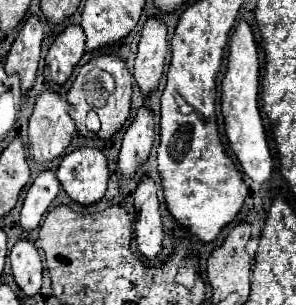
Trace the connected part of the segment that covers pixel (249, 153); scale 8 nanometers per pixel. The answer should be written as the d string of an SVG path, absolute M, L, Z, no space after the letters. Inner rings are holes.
M242 20L234 36L230 38L230 56L228 56L228 68L220 86L220 110L224 116L224 130L230 148L234 150L244 174L252 178L254 182L266 182L272 176L274 160L270 156L270 148L266 142L266 130L262 124L262 116L258 110L258 74L260 74L260 60L258 60L258 48L252 36L250 26Z

